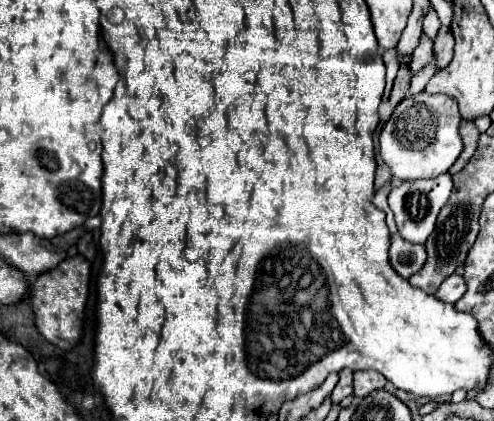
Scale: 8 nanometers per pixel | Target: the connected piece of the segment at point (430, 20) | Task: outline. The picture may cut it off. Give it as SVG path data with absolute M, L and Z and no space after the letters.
M432 8L432 10L426 14L426 18L424 18L424 34L426 34L430 40L436 40L438 30L440 30L440 20L438 20L434 8Z

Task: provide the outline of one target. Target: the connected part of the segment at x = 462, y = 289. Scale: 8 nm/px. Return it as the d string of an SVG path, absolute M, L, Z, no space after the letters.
M452 274L450 278L446 278L446 280L442 282L442 286L440 286L438 292L436 292L436 298L440 298L442 302L454 304L454 302L458 302L464 294L466 294L466 282L464 282L464 278L458 276L458 274Z

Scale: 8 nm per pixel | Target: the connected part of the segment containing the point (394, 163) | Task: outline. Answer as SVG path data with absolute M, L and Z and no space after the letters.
M420 92L418 96L402 100L392 118L386 122L380 134L380 156L390 166L392 176L400 182L404 178L434 178L450 170L460 152L464 150L460 138L460 114L452 98L432 96Z

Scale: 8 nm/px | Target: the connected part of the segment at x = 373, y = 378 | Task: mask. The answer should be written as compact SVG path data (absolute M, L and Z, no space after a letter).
M376 370L354 372L354 394L358 398L364 398L366 394L370 394L374 390L382 390L384 384L386 384L386 378Z

